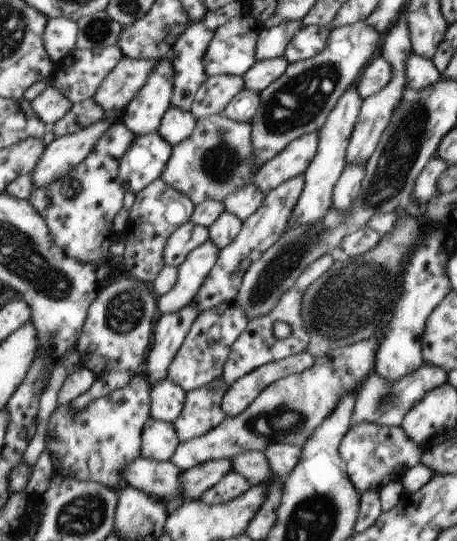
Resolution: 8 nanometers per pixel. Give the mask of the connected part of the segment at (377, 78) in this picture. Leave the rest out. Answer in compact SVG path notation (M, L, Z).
M380 55L376 59L372 59L366 69L360 75L360 81L356 84L358 87L358 95L362 99L367 99L369 96L376 95L390 83L394 75L394 67Z

